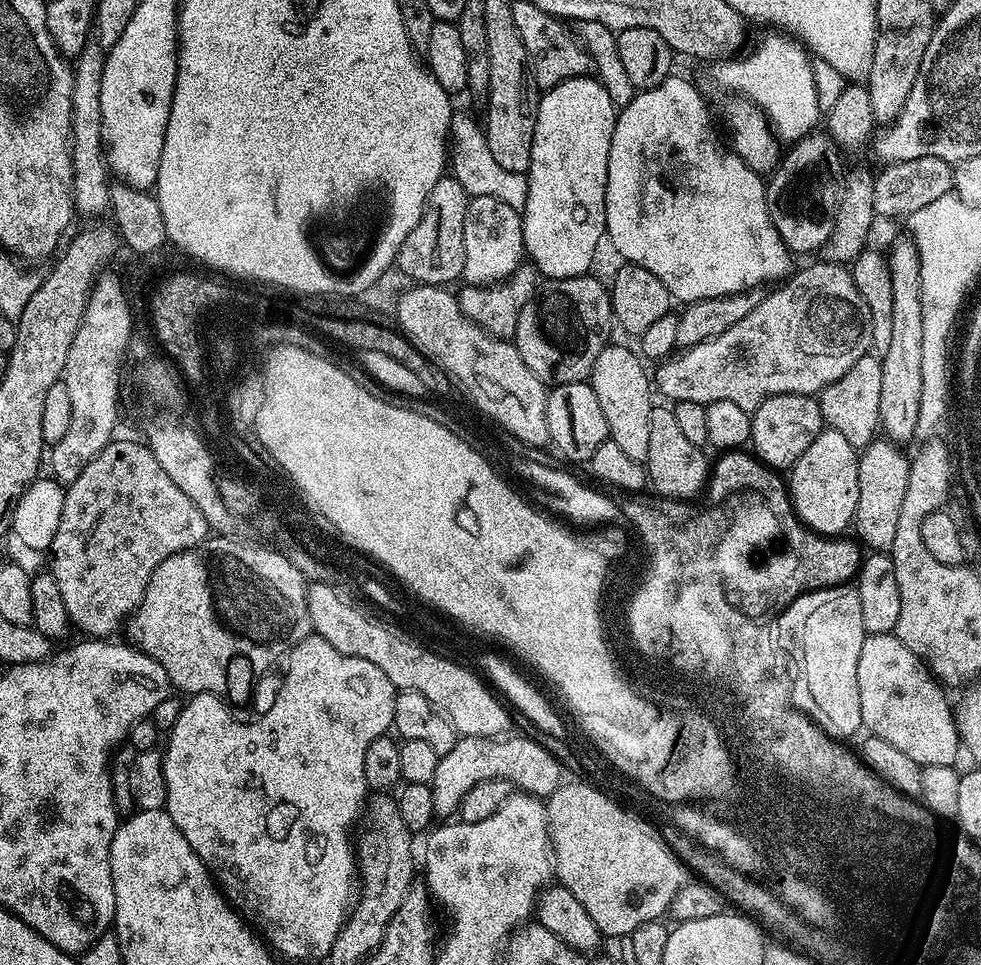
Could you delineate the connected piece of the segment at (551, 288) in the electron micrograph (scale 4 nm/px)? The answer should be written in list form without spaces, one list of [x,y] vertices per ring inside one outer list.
[[[592,274],[564,277],[561,280],[545,279],[518,314],[514,343],[518,354],[522,354],[522,362],[526,362],[530,370],[534,370],[539,380],[553,385],[575,384],[591,377],[594,362],[609,339],[608,331],[611,328],[614,328],[612,297],[605,281],[603,284],[602,281],[595,280]]]

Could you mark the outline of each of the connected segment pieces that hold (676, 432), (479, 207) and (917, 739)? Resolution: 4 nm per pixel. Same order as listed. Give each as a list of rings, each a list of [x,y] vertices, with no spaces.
[[[654,406],[650,410],[650,438],[646,461],[646,480],[657,497],[669,500],[692,500],[703,493],[710,475],[710,460],[704,457],[705,449],[690,442],[682,434],[671,407]]]
[[[473,196],[468,201],[466,226],[462,230],[464,243],[464,284],[496,284],[504,280],[525,259],[523,222],[515,208],[498,202],[498,198]]]
[[[894,634],[865,635],[862,654],[858,654],[858,694],[862,698],[862,725],[865,729],[868,728],[871,735],[886,738],[922,766],[955,765],[956,755],[962,752],[954,708],[951,703],[948,705],[948,696],[943,690],[945,691],[941,681],[929,672],[927,664],[919,660],[909,648],[902,646]]]

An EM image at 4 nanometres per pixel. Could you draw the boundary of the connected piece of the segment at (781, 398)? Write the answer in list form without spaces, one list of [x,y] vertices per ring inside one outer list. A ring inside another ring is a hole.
[[[778,394],[768,396],[751,413],[752,438],[750,448],[767,467],[773,470],[791,469],[796,459],[814,442],[814,438],[825,427],[820,413],[820,401],[815,395]]]

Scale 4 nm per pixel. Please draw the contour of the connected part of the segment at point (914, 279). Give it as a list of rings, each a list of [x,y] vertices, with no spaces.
[[[900,234],[887,249],[892,283],[892,325],[890,338],[883,345],[881,397],[878,401],[880,428],[893,441],[911,441],[921,416],[922,392],[922,294],[920,293],[920,259],[911,235]]]

